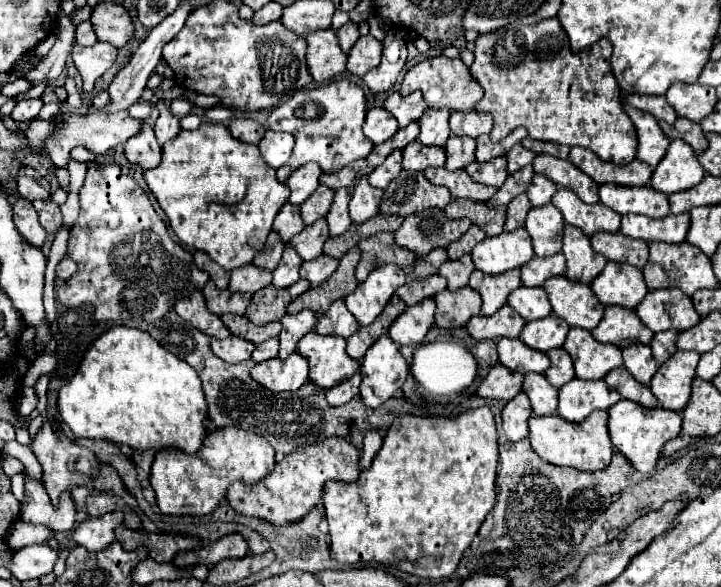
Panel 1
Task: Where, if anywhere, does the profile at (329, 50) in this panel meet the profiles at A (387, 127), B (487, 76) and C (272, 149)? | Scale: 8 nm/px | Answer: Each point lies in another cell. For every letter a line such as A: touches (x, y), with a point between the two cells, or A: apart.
A: apart
B: apart
C: apart

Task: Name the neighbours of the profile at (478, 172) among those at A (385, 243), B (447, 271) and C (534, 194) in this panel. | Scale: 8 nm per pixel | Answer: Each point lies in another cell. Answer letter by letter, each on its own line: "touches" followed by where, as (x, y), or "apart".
A: apart
B: apart
C: apart

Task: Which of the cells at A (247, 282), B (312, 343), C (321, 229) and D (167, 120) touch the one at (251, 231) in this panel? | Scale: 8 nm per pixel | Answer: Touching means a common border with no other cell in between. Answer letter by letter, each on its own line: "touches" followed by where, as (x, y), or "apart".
A: touches (241, 266)
B: apart
C: apart
D: touches (172, 139)

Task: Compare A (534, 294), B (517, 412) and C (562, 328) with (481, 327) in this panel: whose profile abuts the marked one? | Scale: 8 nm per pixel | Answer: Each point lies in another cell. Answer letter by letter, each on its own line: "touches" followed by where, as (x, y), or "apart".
A: touches (516, 312)
B: apart
C: touches (521, 329)

